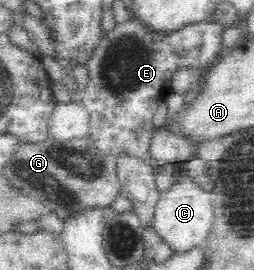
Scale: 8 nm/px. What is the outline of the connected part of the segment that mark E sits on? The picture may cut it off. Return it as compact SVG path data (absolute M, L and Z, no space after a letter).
M129 19L123 23L116 24L112 30L110 30L104 37L98 47L96 47L95 55L92 55L90 61L87 64L87 71L89 75L89 83L86 85L86 89L80 93L80 101L88 108L90 115L90 122L87 135L87 141L93 144L99 150L99 153L104 155L111 155L112 157L135 157L148 163L152 158L152 138L154 138L154 127L152 126L152 120L155 119L154 114L158 111L158 106L162 104L165 99L165 95L170 91L168 81L172 78L172 74L176 73L178 69L182 67L196 67L198 69L207 70L218 61L218 57L224 53L224 31L225 26L221 23L210 19L206 22L188 24L186 27L182 27L181 30L174 31L173 34L159 34L153 31L147 30L139 21L135 19Z

